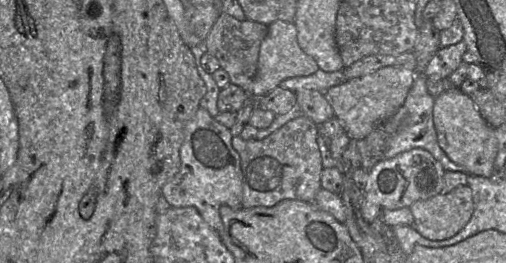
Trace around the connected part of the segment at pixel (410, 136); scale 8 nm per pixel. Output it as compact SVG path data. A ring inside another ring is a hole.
M415 72L413 85L408 92L404 104L402 105L402 107L405 107L406 109L406 117L403 118L403 124L400 125L397 132L389 138L383 160L391 159L414 148L422 148L431 153L432 156L440 162L445 171L467 172L467 169L464 166L452 162L438 144L433 121L433 107L435 99L427 90L426 80L427 77L425 74Z

